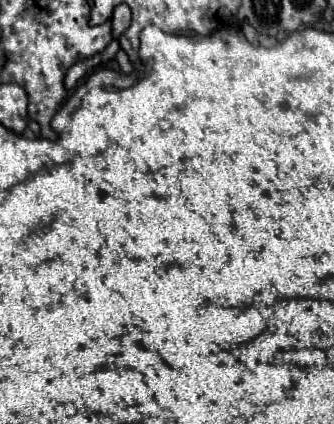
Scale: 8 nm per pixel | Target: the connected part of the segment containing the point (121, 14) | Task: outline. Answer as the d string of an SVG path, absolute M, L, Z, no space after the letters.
M119 4L119 6L113 10L113 18L111 18L113 38L119 38L129 26L131 26L131 10L129 10L127 4Z

